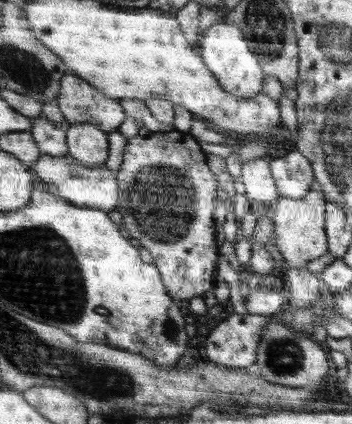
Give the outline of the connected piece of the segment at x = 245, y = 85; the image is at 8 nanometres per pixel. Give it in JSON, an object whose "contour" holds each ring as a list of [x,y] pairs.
{"contour":[[[223,22],[213,24],[200,36],[198,50],[203,60],[207,64],[207,68],[220,78],[220,84],[228,93],[239,99],[249,99],[255,97],[255,94],[261,92],[261,80],[263,80],[263,72],[259,68],[257,62],[258,53],[251,52],[251,44],[243,34],[242,28],[237,27],[235,22]]]}

